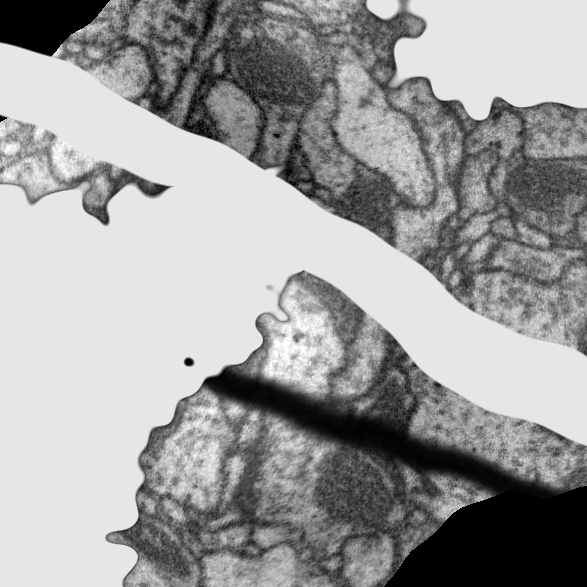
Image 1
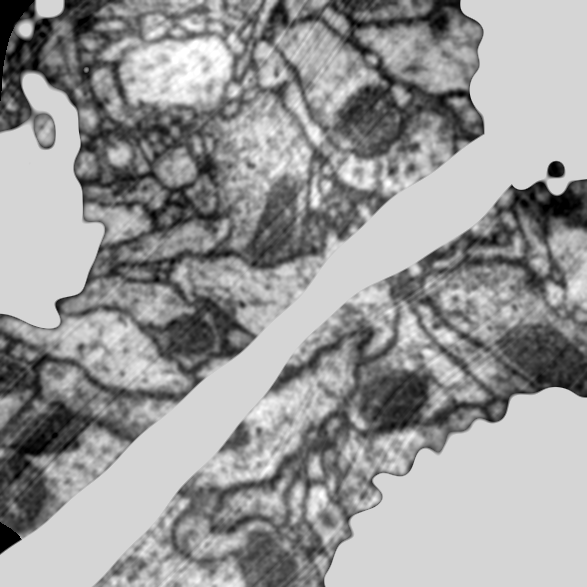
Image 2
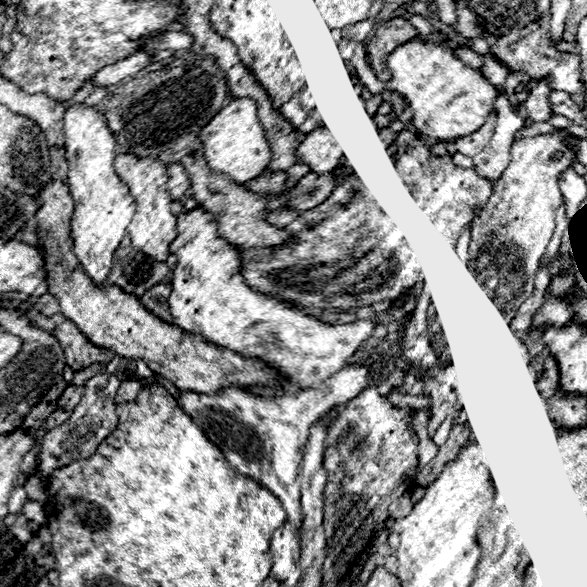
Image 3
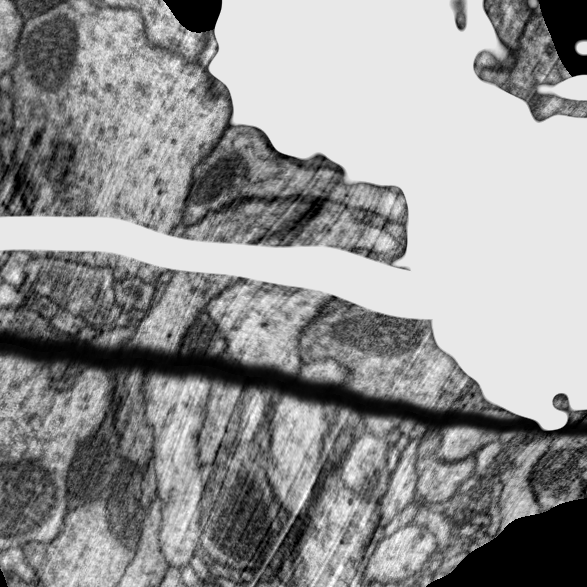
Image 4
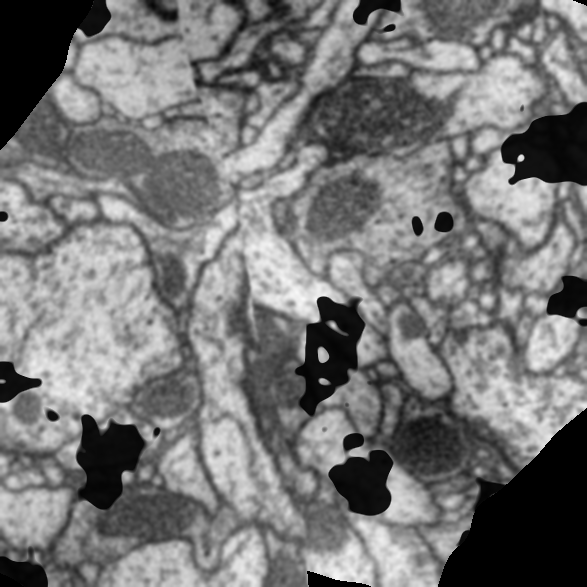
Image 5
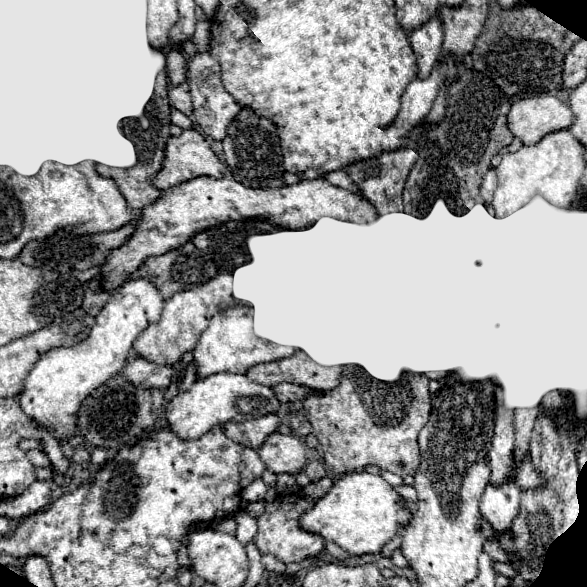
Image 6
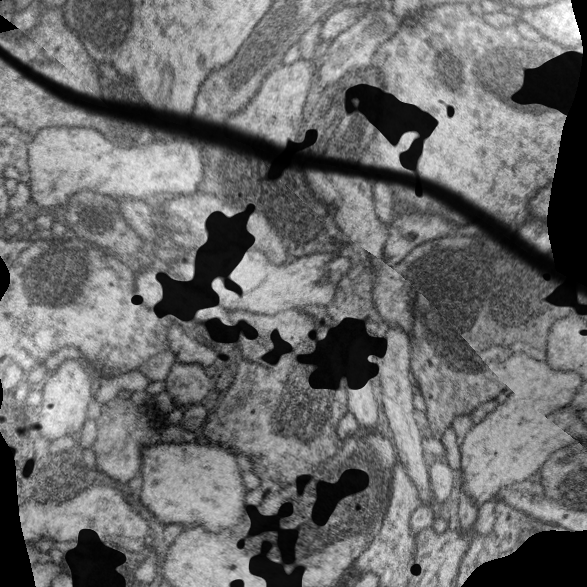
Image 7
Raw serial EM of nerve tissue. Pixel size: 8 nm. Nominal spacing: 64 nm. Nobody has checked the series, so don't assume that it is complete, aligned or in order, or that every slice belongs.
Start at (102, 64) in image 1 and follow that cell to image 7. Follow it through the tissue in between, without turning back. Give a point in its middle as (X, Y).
(66, 396)

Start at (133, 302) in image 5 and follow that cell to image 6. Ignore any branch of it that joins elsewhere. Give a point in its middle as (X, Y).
(294, 11)

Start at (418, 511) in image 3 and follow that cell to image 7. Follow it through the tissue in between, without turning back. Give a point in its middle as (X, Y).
(511, 445)

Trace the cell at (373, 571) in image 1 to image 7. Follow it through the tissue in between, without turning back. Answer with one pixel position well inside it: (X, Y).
(571, 347)

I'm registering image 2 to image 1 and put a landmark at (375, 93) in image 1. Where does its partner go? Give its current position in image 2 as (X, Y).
(57, 350)

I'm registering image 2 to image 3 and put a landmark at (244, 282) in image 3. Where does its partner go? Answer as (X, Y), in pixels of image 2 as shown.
(262, 263)

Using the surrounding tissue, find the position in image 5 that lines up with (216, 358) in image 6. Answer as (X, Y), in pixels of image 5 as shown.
(373, 353)

